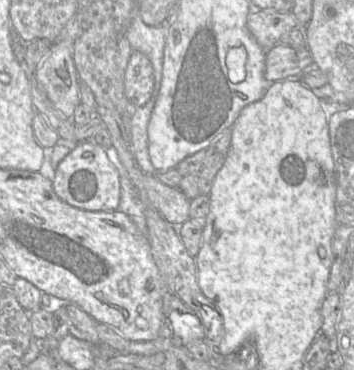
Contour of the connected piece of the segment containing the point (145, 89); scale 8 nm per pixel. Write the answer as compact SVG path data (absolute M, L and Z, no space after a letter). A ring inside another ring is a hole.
M133 51L124 74L125 95L132 107L145 105L153 95L155 77L149 58Z

